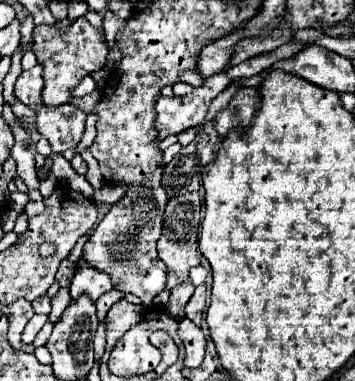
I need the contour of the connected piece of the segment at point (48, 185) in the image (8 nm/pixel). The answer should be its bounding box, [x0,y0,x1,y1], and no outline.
[39,172,58,198]

